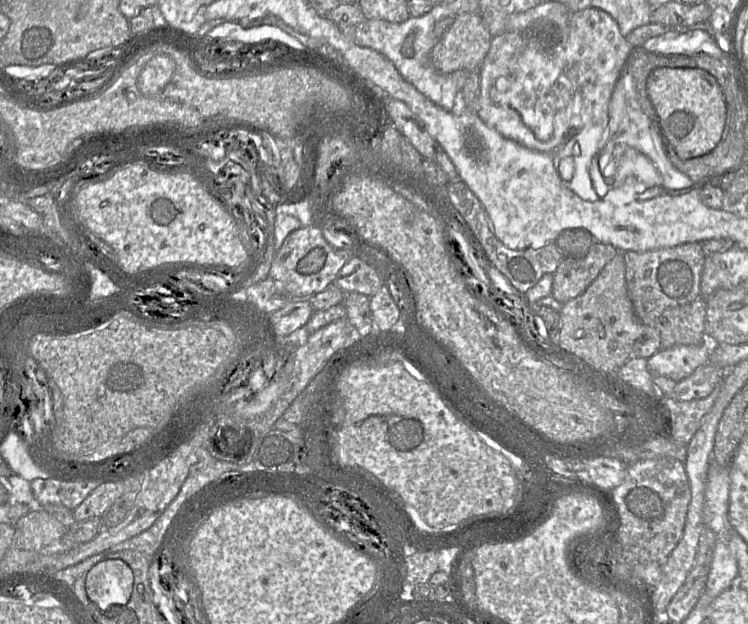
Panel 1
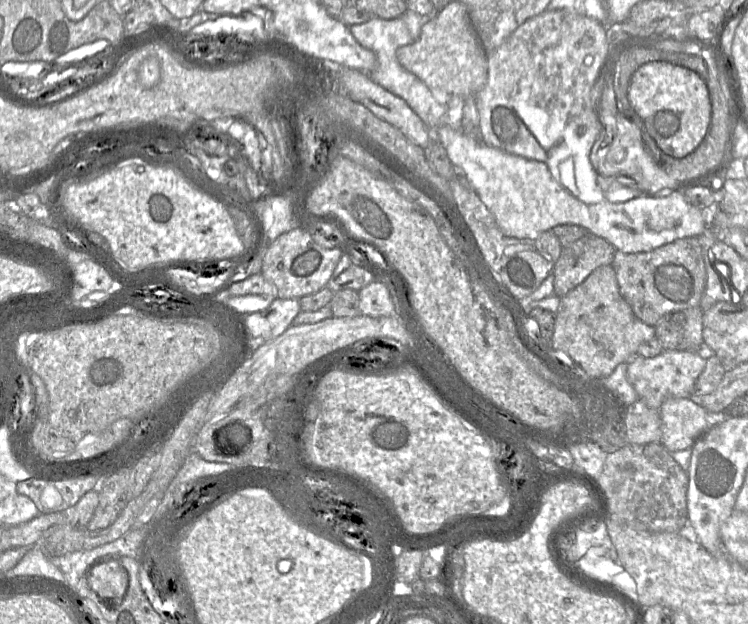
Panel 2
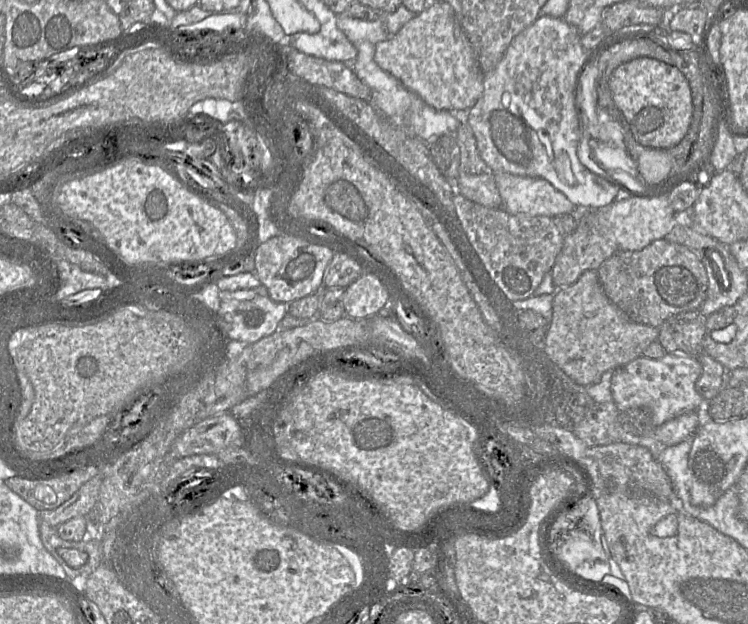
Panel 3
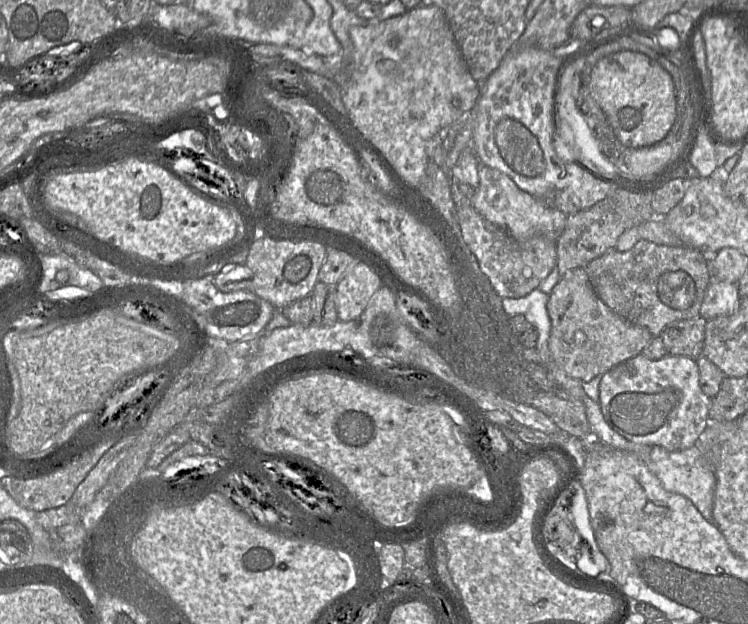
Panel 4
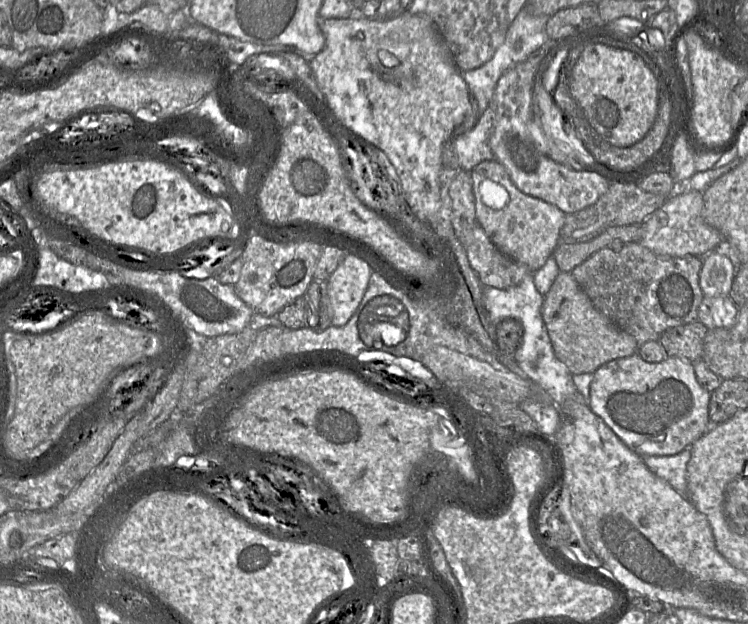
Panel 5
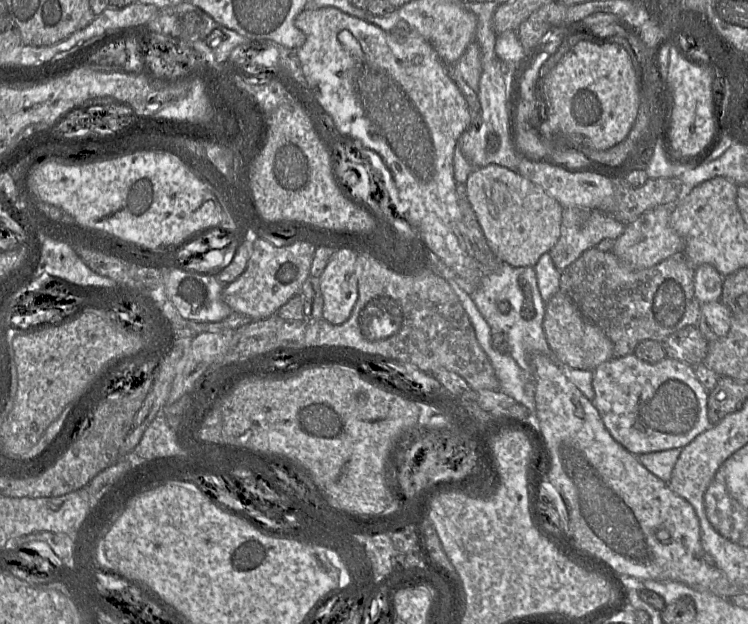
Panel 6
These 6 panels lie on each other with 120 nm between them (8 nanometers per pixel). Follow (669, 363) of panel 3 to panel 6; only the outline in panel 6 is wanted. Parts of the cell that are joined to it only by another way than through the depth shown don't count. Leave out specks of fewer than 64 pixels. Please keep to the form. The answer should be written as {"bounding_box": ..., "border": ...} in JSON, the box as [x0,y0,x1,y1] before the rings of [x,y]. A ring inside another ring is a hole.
{"bounding_box":[593,354,712,456],"border":[[[634,354],[611,358],[593,370],[593,404],[611,436],[630,453],[639,456],[673,448],[684,448],[712,423],[708,417],[708,395],[696,377],[695,366],[666,357],[658,363],[647,363]]]}

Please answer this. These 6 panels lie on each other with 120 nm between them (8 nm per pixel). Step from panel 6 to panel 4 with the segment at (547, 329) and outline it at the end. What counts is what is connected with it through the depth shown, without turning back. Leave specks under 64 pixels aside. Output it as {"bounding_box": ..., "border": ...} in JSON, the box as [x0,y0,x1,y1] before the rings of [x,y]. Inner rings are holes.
{"bounding_box":[547,268,654,382],"border":[[[584,268],[570,270],[559,279],[548,297],[547,312],[551,321],[549,350],[554,361],[569,376],[583,382],[589,382],[642,353],[654,338],[648,329],[630,323],[606,305],[594,291]]]}

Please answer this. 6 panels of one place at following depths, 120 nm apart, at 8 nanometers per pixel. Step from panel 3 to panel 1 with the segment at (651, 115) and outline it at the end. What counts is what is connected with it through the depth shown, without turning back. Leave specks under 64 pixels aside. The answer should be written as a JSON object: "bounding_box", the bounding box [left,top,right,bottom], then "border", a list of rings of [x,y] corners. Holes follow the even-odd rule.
{"bounding_box":[647,67,726,160],"border":[[[663,67],[650,73],[647,92],[653,104],[654,120],[658,123],[664,146],[670,144],[677,155],[688,160],[711,152],[721,141],[726,123],[726,104],[716,79],[703,70],[685,71]]]}

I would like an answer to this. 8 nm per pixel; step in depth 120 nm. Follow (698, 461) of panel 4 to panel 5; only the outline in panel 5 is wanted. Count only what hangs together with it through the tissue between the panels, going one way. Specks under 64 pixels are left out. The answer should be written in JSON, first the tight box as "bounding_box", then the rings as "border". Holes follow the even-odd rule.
{"bounding_box":[641,449,691,498],"border":[[[691,449],[669,456],[641,456],[647,468],[657,477],[667,482],[681,496],[687,498],[687,465]]]}

